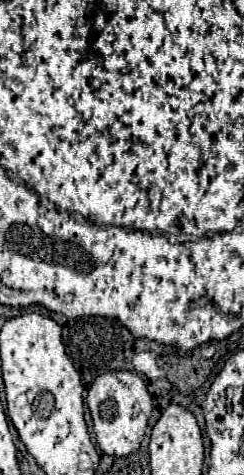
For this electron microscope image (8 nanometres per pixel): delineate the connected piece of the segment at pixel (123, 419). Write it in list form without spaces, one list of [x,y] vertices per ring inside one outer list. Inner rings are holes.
[[[109,371],[99,375],[87,393],[87,405],[93,417],[97,445],[105,455],[125,457],[139,449],[141,439],[147,431],[147,421],[153,411],[153,401],[145,381],[137,373]]]

